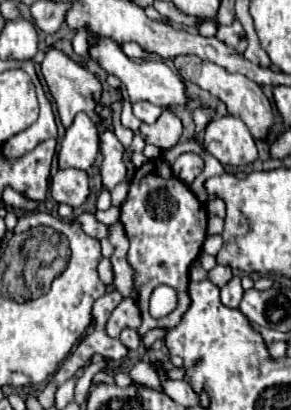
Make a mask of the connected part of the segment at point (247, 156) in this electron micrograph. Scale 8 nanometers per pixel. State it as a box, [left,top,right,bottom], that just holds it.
[202,115,258,167]

